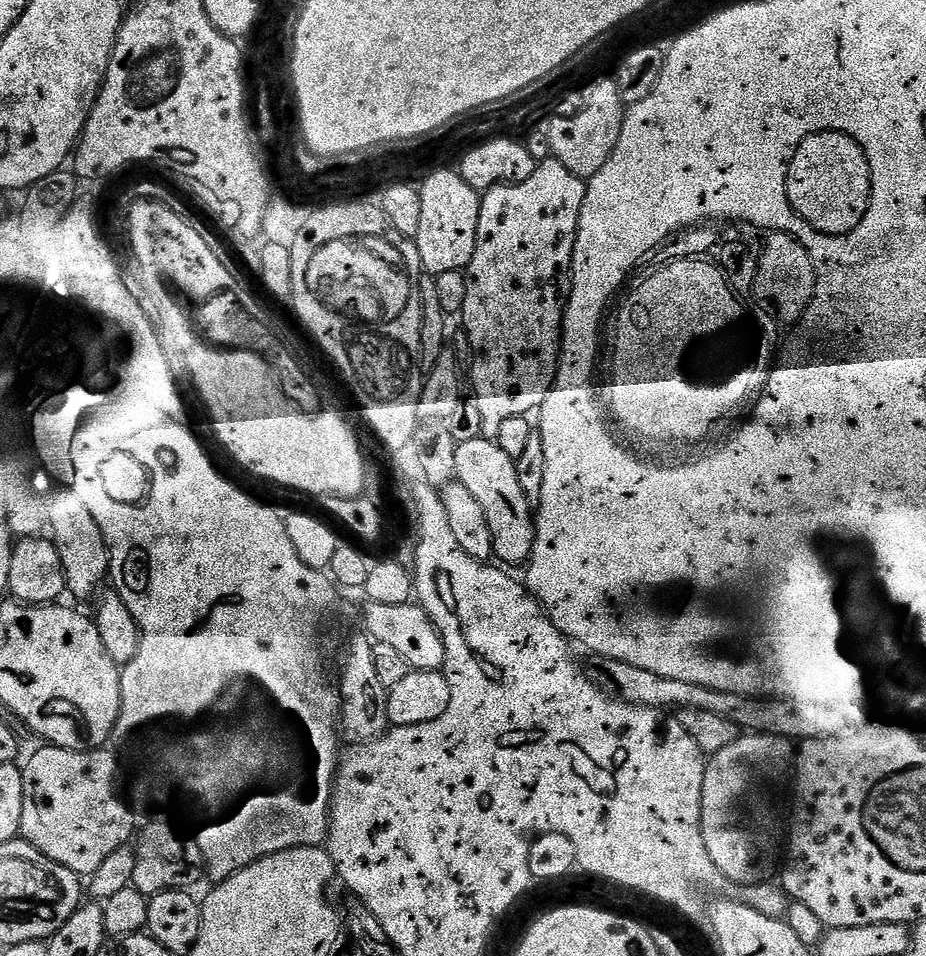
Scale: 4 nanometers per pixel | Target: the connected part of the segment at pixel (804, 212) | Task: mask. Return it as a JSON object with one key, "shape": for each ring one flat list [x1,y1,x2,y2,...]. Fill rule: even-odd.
{"shape":[[841,132,810,134,796,145,792,161,788,163,786,194,797,217,801,221,804,219,811,231,820,232,824,236,848,236,862,222,872,199,872,175,862,146]]}

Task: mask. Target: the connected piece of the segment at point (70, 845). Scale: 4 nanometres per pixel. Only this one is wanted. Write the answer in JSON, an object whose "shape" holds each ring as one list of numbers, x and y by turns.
{"shape":[[55,746,40,747,44,748,38,749,37,752,29,758,28,765,23,765,22,768,24,773,24,789,22,790,20,836,31,842,38,850,42,850,42,854,46,854,46,858,58,862,58,866,66,866,66,870,76,873,76,875,81,878,90,878,94,874,94,870,98,870,98,866,102,866,102,862,106,862,106,858,110,858,110,854,114,854,114,850,125,847,134,836,134,828,132,832,132,812,124,805,124,800,120,797,119,790,116,789,116,760,108,753,108,750,79,752,78,750,57,748]]}

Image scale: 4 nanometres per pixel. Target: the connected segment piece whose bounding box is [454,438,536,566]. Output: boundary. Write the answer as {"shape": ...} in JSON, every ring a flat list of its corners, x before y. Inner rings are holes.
{"shape":[[492,438,457,444,454,457,456,480,466,486,466,490,470,490,470,494,474,494,474,499,482,505,482,510,486,510,486,523,490,525,490,534,494,538,493,557,504,566,523,565,532,555,536,522,533,505,529,504,526,494,522,494,522,486,518,482,516,461]]}

